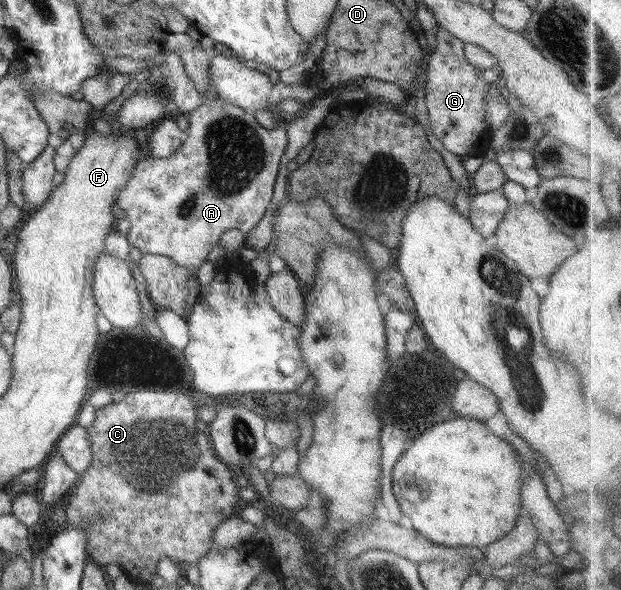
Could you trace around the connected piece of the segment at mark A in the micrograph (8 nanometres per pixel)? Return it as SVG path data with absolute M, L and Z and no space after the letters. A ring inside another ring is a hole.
M169 33L166 49L181 56L184 71L196 90L205 95L207 100L186 114L189 118L189 130L183 145L168 158L147 157L135 165L127 186L118 193L116 203L125 210L126 219L131 223L131 231L126 238L132 246L138 248L142 254L172 258L172 261L189 267L192 274L195 274L198 266L204 263L207 254L226 231L239 230L248 237L257 227L273 200L273 185L281 156L286 153L289 136L285 120L277 128L266 130L247 110L229 104L222 97L213 100L218 95L214 94L213 87L209 87L211 53L204 50L198 40L187 33Z

